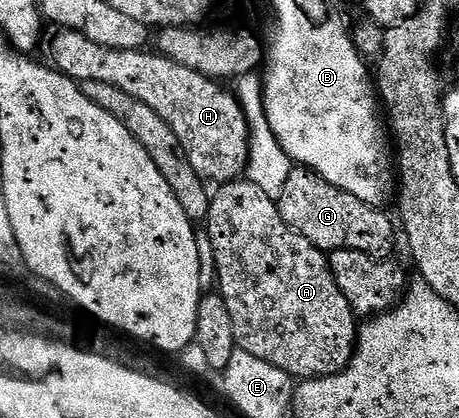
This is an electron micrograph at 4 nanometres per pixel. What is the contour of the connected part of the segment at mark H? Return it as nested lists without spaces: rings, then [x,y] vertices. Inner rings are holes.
[[[58,29],[55,32],[54,44],[50,47],[51,53],[54,54],[54,60],[52,60],[54,70],[73,79],[79,85],[87,83],[89,80],[101,81],[104,84],[116,85],[129,96],[144,101],[150,109],[160,114],[160,117],[163,117],[164,121],[171,126],[173,133],[180,140],[185,156],[192,164],[192,169],[203,179],[203,182],[211,184],[214,182],[214,185],[221,185],[235,182],[245,174],[250,155],[251,130],[248,128],[245,109],[233,92],[226,93],[219,82],[208,79],[202,74],[196,73],[195,70],[177,65],[171,59],[157,53],[106,48],[90,41],[80,31]]]

